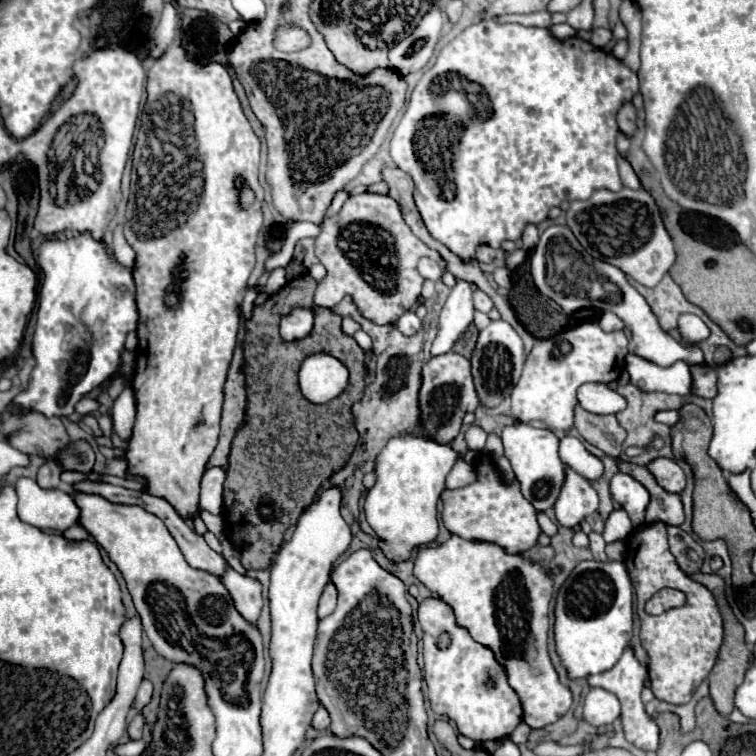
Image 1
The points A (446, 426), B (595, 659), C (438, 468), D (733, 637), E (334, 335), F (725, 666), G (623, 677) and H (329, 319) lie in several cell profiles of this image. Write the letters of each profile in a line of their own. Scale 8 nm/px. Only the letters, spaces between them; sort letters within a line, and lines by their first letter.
A
B
C
D F
E H
G

